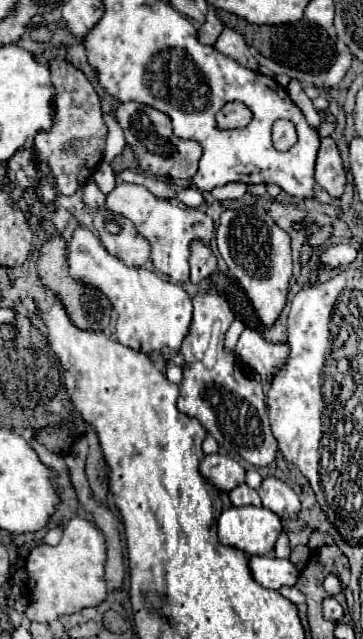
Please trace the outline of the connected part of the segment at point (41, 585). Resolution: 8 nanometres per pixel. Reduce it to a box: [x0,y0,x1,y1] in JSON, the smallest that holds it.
[25,518,105,622]

